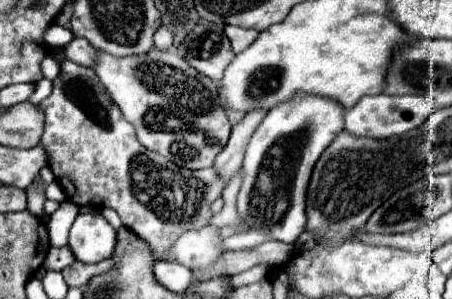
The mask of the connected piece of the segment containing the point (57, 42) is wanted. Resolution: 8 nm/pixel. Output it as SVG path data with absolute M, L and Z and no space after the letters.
M54 24L54 26L50 26L50 28L46 30L46 42L48 42L52 48L64 48L72 38L74 38L72 32L66 30L66 28L62 28L62 26L58 26L58 24Z

